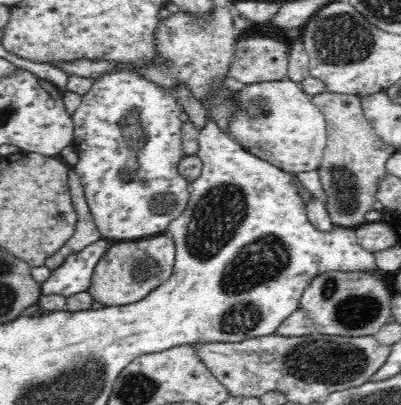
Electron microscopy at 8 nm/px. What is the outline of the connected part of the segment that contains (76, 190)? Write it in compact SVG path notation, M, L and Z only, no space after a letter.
M74 167L68 169L69 192L73 201L75 212L77 213L77 224L73 236L65 243L68 245L68 258L72 253L85 250L89 245L98 241L101 233L97 230L93 215L89 210L85 198L84 188Z

